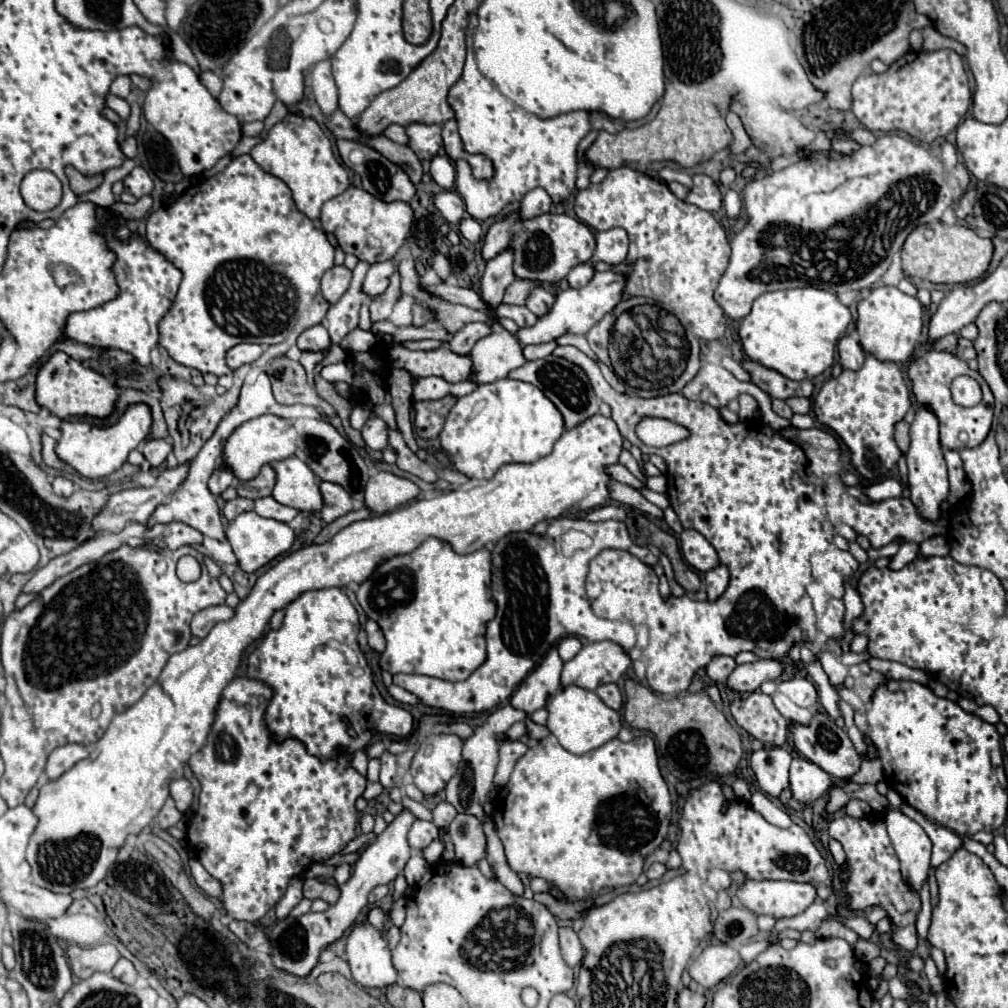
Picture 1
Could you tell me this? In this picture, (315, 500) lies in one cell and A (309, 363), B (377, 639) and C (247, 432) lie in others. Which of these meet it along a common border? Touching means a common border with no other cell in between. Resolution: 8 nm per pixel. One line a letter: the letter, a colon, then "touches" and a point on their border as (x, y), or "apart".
A: apart
B: apart
C: touches (283, 459)

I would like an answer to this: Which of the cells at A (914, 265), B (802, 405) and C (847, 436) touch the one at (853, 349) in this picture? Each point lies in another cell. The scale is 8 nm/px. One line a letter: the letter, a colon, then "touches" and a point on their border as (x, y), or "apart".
A: apart
B: apart
C: touches (859, 368)

